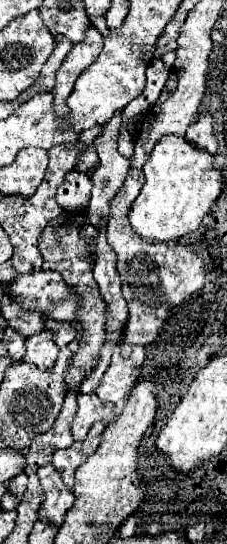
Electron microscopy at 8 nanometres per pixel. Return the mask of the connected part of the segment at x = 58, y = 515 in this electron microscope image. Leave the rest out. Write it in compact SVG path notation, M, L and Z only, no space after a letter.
M52 463L38 467L38 477L44 489L44 503L40 505L40 519L52 519L54 525L60 525L64 521L64 513L68 513L74 505L74 495L66 485L62 483L62 477L58 477L58 471Z

